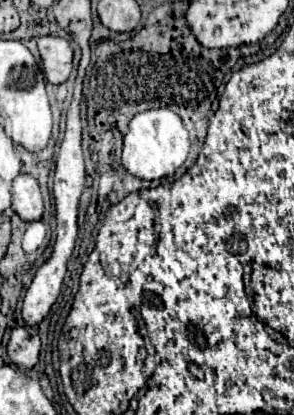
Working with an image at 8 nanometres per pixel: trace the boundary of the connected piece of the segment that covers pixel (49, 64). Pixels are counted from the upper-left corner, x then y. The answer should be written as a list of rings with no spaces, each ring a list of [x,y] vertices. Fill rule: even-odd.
[[[42,36],[38,50],[44,66],[44,74],[50,84],[62,84],[72,72],[72,46],[58,36]]]

